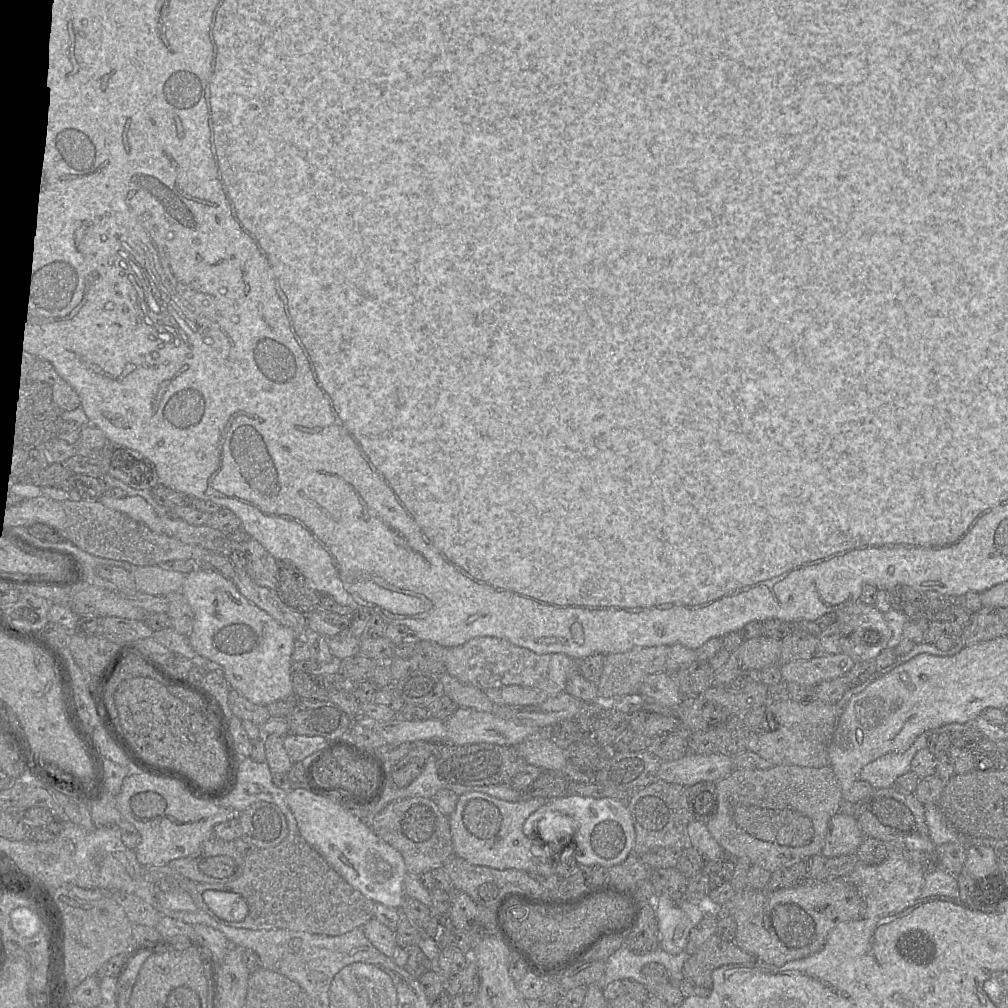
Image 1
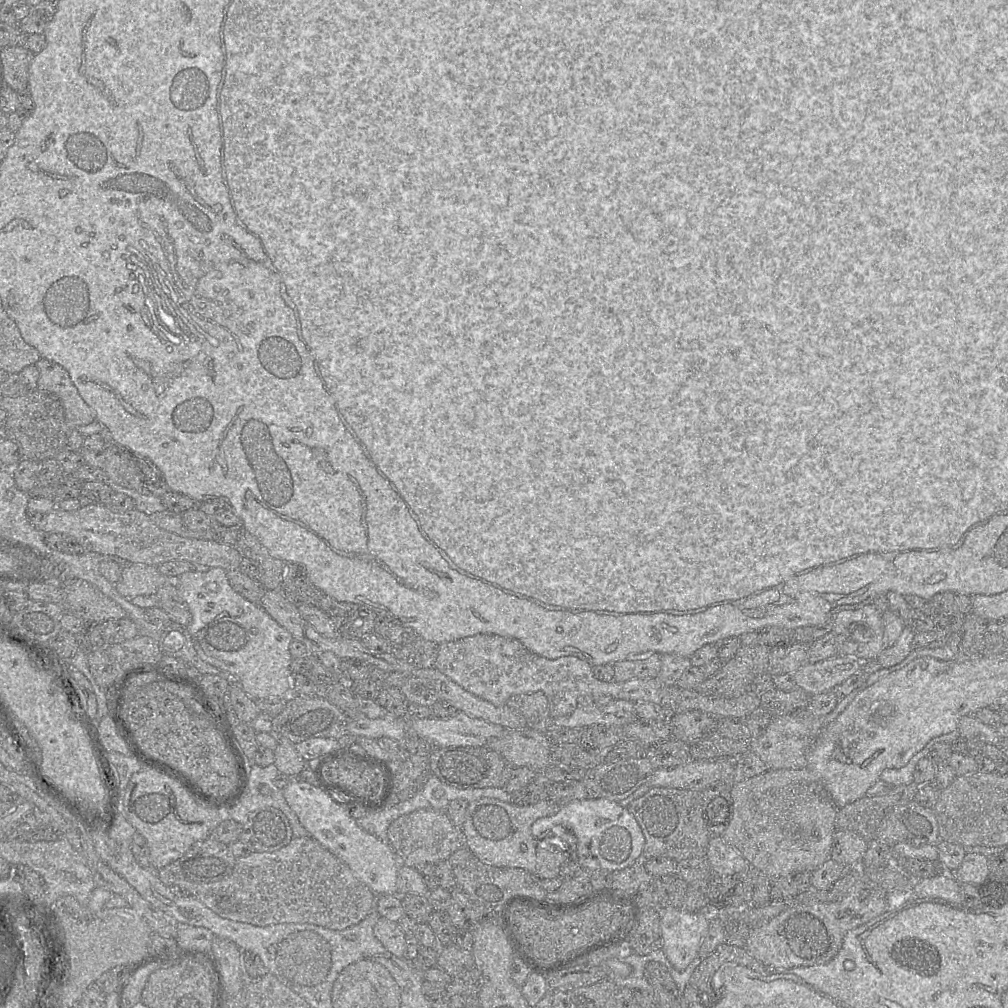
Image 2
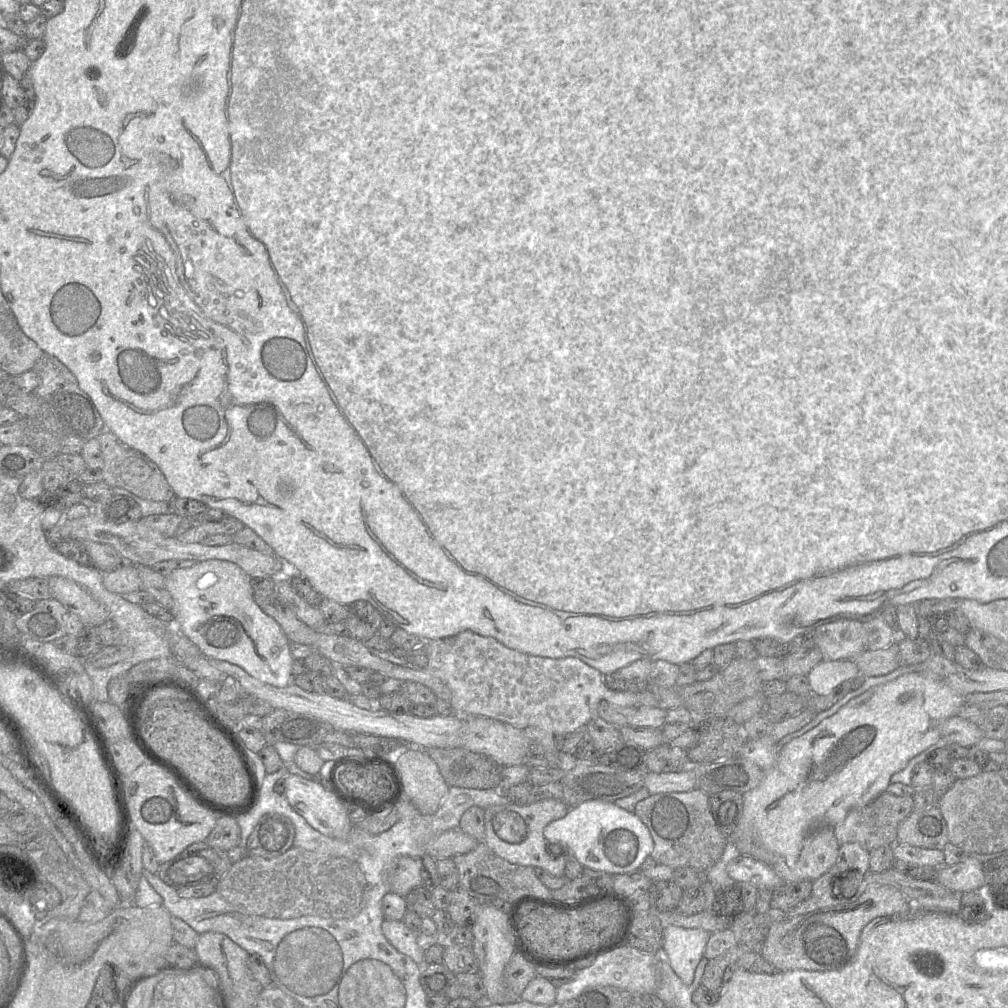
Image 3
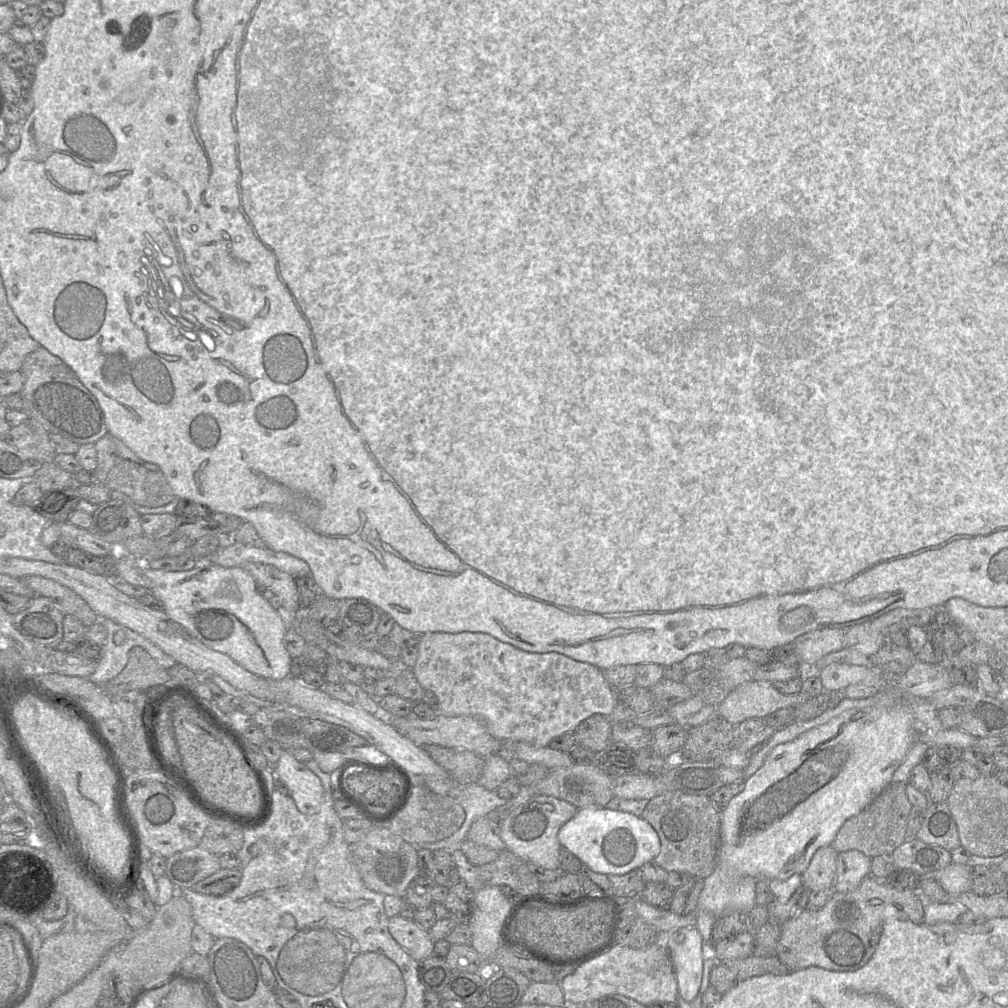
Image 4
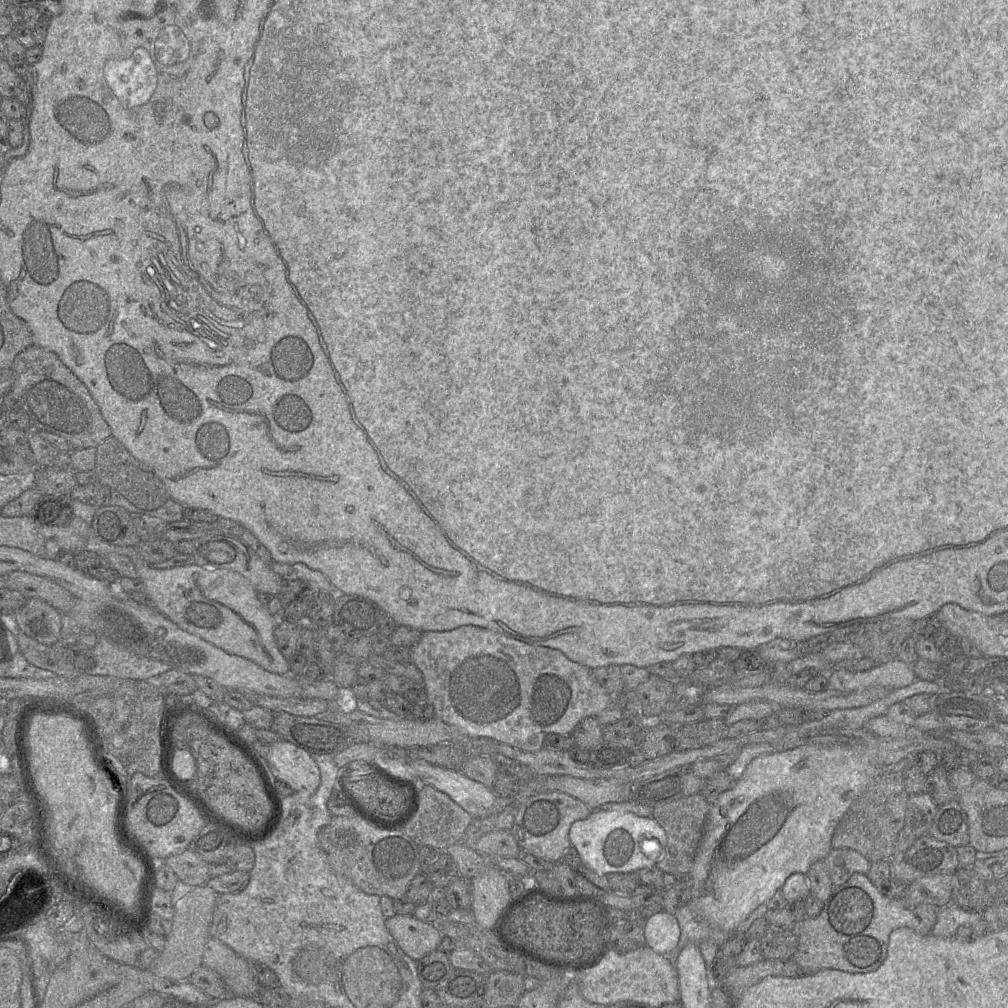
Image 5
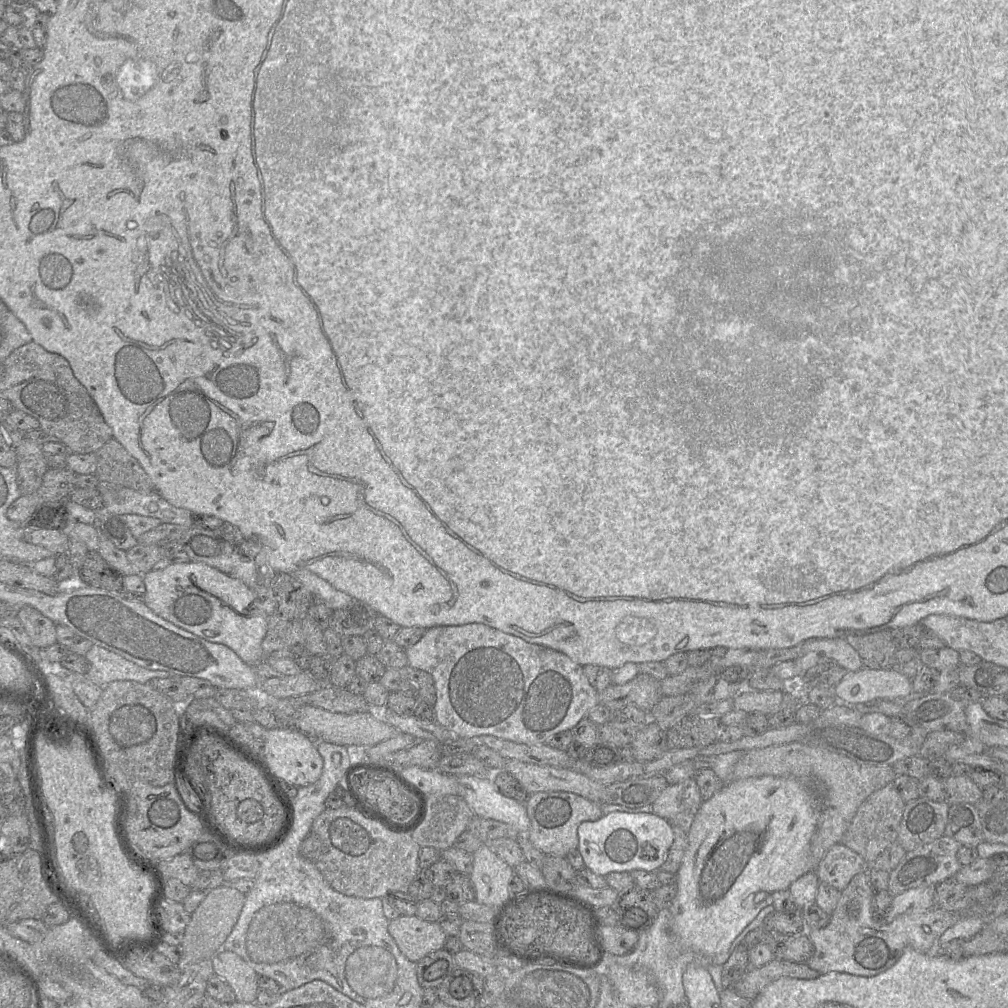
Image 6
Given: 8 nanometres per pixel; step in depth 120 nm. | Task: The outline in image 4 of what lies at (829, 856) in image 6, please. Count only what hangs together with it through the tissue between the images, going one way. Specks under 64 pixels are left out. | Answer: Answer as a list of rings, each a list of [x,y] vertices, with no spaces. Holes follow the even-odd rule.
[[[858,850],[837,854],[834,888],[837,892],[855,890],[870,876],[871,858]]]

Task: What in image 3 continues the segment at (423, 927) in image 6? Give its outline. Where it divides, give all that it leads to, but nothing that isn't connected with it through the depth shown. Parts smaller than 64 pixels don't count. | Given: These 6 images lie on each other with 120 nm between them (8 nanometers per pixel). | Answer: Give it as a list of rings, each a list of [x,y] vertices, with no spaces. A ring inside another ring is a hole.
[[[385,919],[382,923],[382,932],[390,944],[402,954],[410,957],[415,963],[424,963],[424,951],[417,944],[417,936],[408,929],[402,921]]]

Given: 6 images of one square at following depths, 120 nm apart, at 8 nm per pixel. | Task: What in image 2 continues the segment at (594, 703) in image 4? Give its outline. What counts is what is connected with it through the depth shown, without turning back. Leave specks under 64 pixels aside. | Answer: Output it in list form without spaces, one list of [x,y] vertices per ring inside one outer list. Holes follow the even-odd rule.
[[[485,634],[439,644],[436,668],[465,690],[494,705],[504,705],[516,694],[543,692],[551,718],[571,714],[578,707],[579,697],[585,695],[605,695],[613,699],[662,705],[665,687],[658,677],[625,682],[600,681],[594,676],[592,666],[579,658],[563,656],[548,659],[513,638]]]

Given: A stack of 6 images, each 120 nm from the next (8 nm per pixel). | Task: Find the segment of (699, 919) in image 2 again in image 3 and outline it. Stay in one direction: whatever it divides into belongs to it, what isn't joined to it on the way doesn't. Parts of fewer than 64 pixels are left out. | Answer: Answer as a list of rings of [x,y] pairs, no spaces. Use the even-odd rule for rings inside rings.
[[[666,925],[663,932],[662,955],[680,980],[690,985],[710,933],[703,929],[689,929]]]

